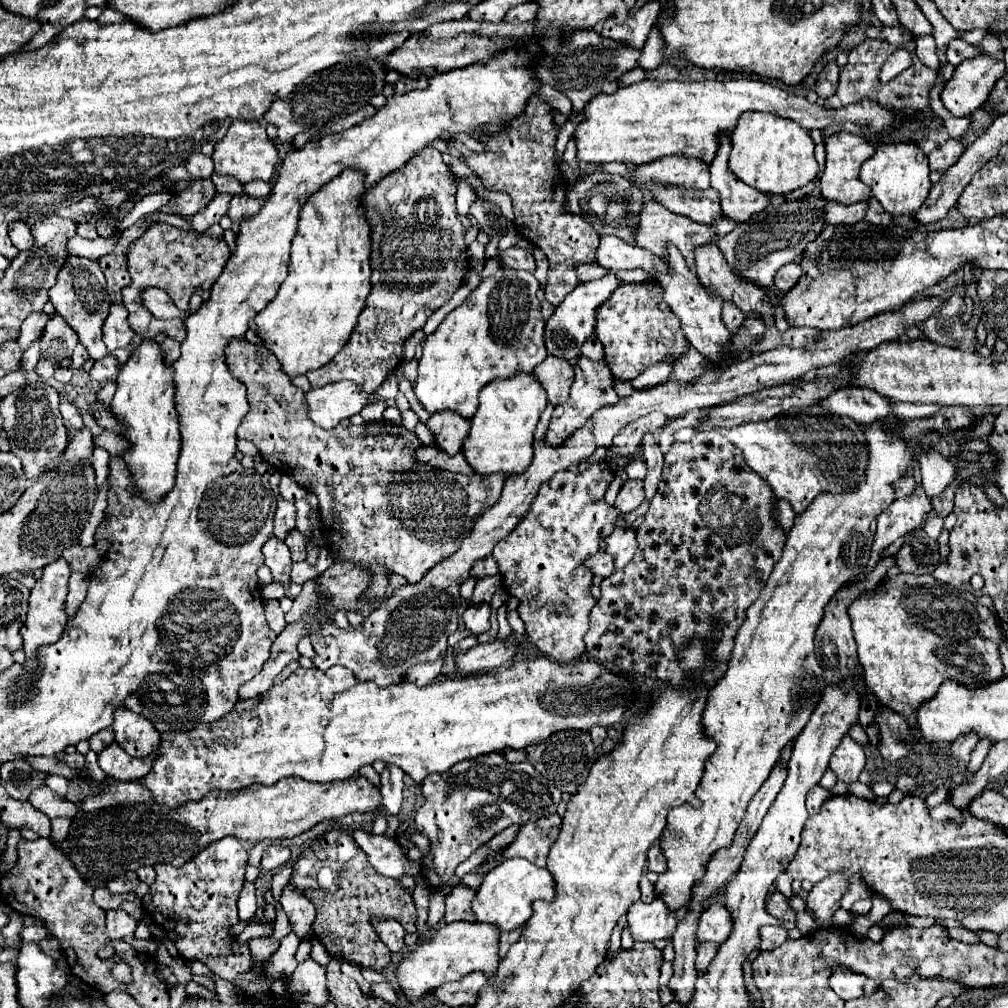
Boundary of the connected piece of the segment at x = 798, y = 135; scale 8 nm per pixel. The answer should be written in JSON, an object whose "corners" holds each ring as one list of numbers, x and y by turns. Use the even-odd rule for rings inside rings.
{"corners":[[745,112,731,134,731,146,729,172,737,180,743,180,767,196,785,196,809,184,819,174,819,164,813,156,815,144,793,120,777,118,765,112]]}

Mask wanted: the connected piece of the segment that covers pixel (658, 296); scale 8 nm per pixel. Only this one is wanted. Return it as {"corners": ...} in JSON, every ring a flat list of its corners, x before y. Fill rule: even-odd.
{"corners":[[657,280,633,282,617,288,597,310,595,332,605,346,605,364,611,368,617,382,631,382,645,368,665,362,667,358,677,360,689,350,681,324,669,304,665,304,661,284,657,284]]}

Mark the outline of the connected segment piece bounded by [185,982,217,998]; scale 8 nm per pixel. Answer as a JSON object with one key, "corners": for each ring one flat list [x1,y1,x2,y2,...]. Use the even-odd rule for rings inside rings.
{"corners":[[189,982,189,984,185,986,185,992,187,992,189,996,203,996,203,998,217,998,217,994,215,994,215,992,209,992,207,988,203,988,203,986,195,984,195,982]]}

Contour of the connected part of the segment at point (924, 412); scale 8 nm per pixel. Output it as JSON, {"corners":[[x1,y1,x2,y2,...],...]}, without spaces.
{"corners":[[893,402,893,411,897,417,904,420,912,420,931,416,942,408,939,404,917,404,909,402]]}

